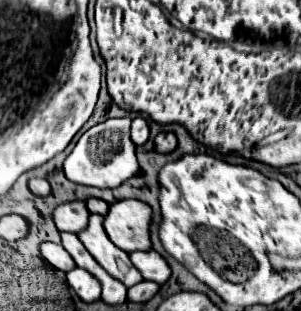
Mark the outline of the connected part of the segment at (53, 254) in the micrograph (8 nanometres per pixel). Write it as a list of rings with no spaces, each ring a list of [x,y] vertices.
[[[44,242],[40,246],[40,252],[42,256],[56,268],[56,270],[62,270],[62,272],[70,272],[76,268],[74,260],[68,256],[68,252],[64,250],[62,244],[52,244],[52,242]]]

